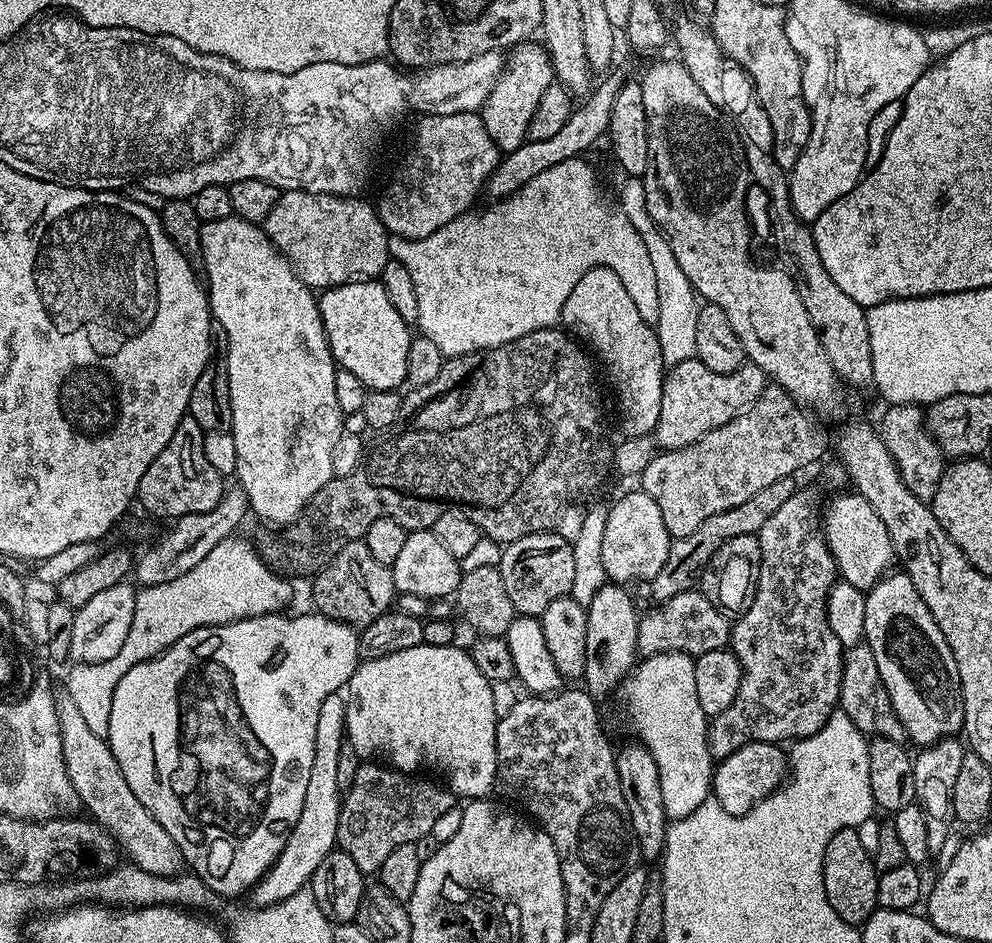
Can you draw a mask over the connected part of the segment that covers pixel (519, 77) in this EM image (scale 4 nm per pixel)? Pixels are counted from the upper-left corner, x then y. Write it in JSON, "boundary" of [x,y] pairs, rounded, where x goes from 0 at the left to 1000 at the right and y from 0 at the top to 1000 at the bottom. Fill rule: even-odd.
{"boundary":[[[547,46],[522,47],[511,56],[510,64],[511,71],[504,77],[503,85],[494,95],[488,113],[482,120],[488,127],[490,142],[498,146],[498,151],[508,163],[522,159],[522,155],[526,155],[532,147],[532,135],[538,125],[538,117],[542,117],[542,108],[546,108],[550,91],[558,87],[556,66]]]}

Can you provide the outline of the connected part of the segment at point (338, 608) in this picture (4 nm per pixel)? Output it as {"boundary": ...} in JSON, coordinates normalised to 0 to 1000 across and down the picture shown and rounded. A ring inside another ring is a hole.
{"boundary":[[[366,573],[352,575],[326,604],[318,608],[315,617],[318,648],[360,668],[373,664],[377,655],[392,648],[401,632],[394,601],[385,596],[377,596],[377,587],[373,587]]]}

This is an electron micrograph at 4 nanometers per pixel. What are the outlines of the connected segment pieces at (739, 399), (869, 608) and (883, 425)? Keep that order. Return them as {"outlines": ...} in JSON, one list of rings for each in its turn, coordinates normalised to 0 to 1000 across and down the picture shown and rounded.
{"outlines":[[[[703,380],[676,387],[669,401],[667,435],[659,459],[662,472],[675,479],[696,473],[716,456],[732,452],[732,448],[751,437],[771,410],[770,393],[756,384],[750,384],[738,396],[720,396]]],[[[896,606],[874,628],[871,679],[877,689],[881,689],[881,702],[885,705],[885,715],[889,715],[889,727],[893,727],[893,736],[897,736],[901,757],[905,757],[905,766],[909,766],[916,786],[919,784],[923,791],[934,791],[963,782],[971,773],[972,741],[962,694],[958,694],[958,685],[954,685],[946,660],[942,660],[942,651],[938,651],[933,638],[929,638],[929,630],[925,630],[914,607]]],[[[901,428],[890,435],[891,442],[885,449],[885,457],[893,477],[905,494],[905,503],[913,513],[913,520],[917,520],[921,528],[939,532],[946,520],[946,511],[950,511],[954,485],[935,458],[932,434],[926,428]]]]}

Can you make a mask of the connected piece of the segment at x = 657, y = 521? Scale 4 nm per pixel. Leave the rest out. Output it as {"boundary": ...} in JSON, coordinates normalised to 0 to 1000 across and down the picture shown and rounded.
{"boundary":[[[648,520],[640,521],[618,532],[609,551],[609,561],[605,564],[605,598],[613,610],[610,612],[626,621],[637,621],[640,615],[658,615],[671,597],[678,574],[667,554],[667,541],[663,541],[663,532],[659,532],[659,528],[655,528]]]}

